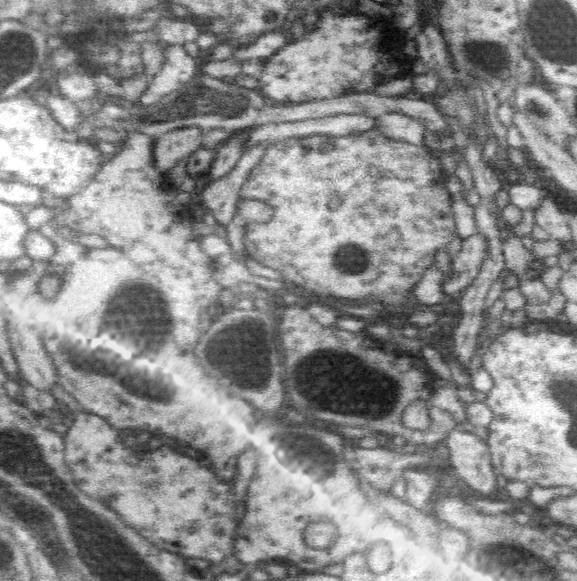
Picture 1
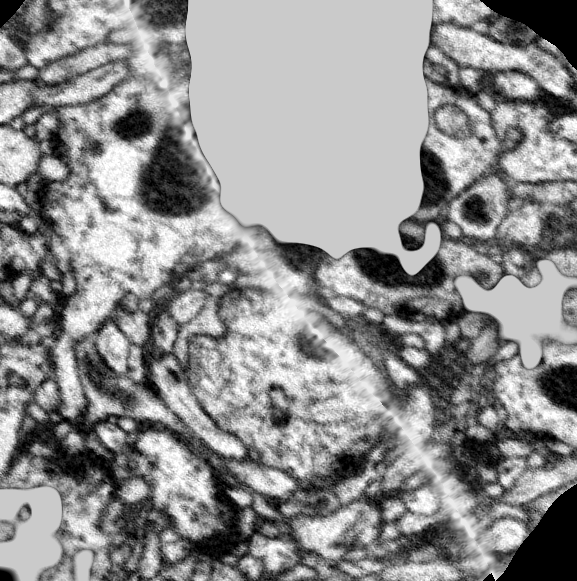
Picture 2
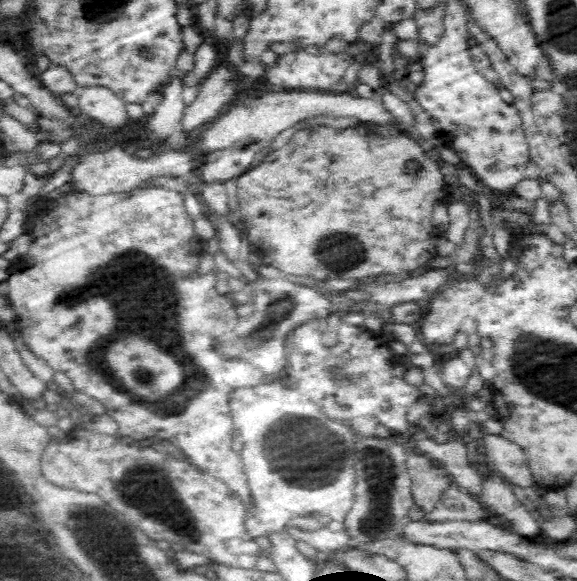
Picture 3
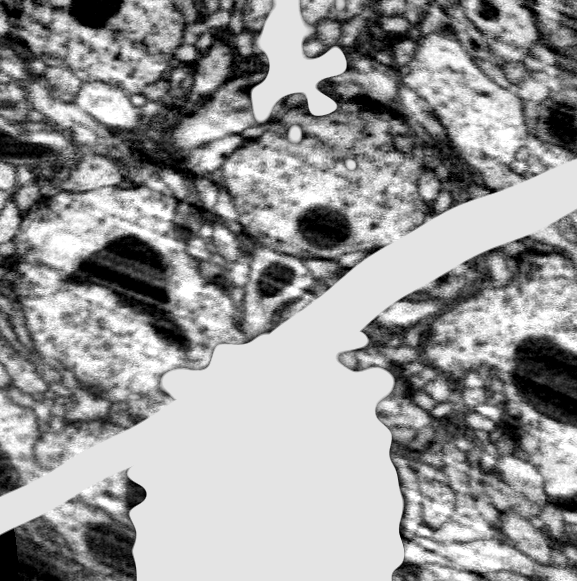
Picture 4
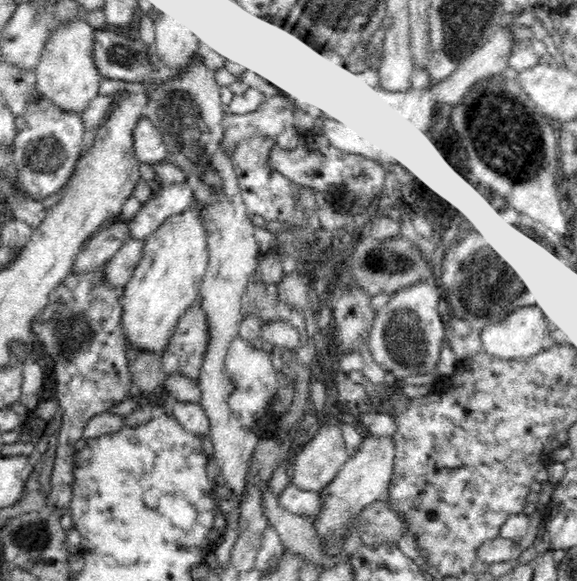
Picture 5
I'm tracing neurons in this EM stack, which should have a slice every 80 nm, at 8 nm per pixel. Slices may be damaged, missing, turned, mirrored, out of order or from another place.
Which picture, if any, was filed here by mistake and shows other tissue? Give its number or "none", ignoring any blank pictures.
5

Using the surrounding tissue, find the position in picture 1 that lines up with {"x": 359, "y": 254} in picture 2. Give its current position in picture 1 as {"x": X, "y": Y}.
{"x": 308, "y": 362}

